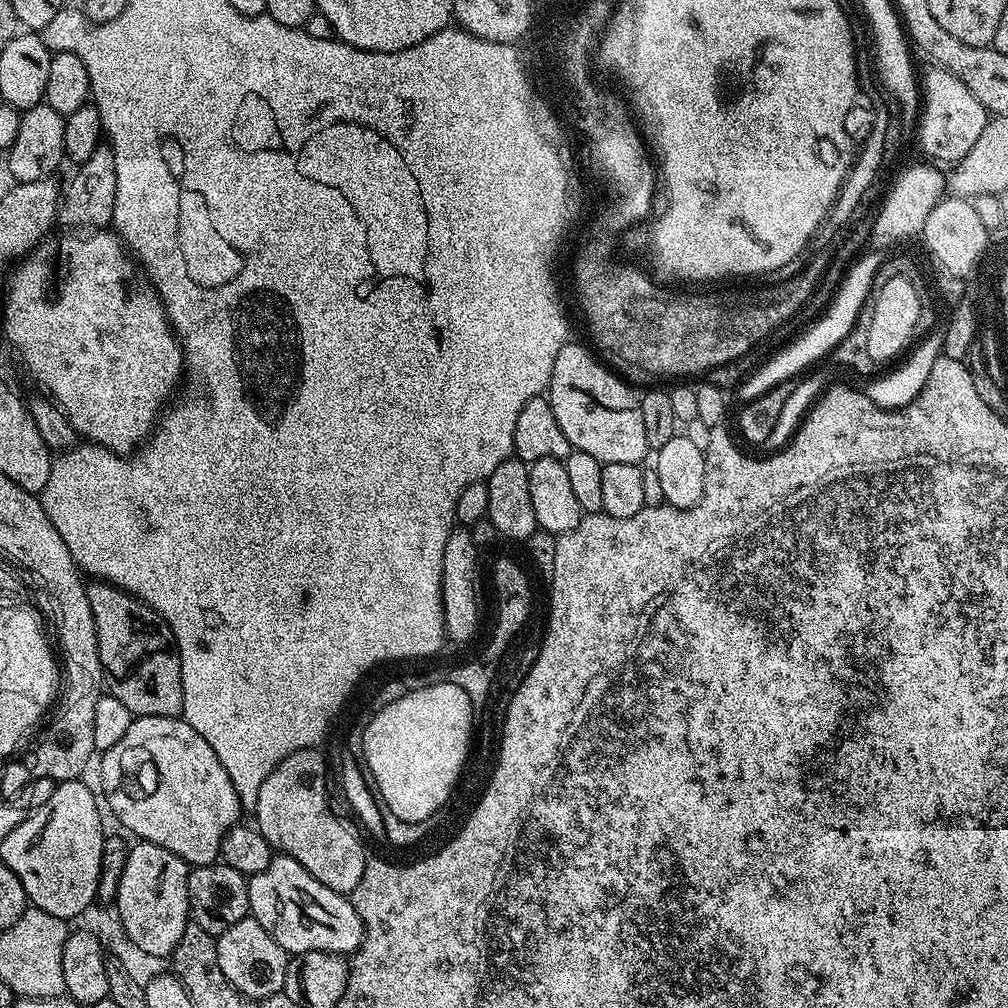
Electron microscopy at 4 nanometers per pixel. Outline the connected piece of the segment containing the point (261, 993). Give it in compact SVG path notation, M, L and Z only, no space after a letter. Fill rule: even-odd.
M249 914L242 922L234 922L230 930L216 937L218 950L218 970L226 974L230 986L234 986L244 996L257 1002L263 1002L266 997L275 992L284 991L286 970L290 954L267 932L254 917Z

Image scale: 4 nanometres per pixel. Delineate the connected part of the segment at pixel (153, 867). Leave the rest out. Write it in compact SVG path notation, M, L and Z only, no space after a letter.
M141 840L129 847L126 870L122 870L122 882L118 882L114 909L129 942L138 951L148 956L171 957L178 946L178 938L182 938L182 930L186 930L190 922L189 871L190 865L178 858L178 854L151 844L149 840Z

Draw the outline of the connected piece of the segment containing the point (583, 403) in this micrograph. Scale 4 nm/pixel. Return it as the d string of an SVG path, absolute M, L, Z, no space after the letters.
M565 342L562 350L558 350L558 358L554 358L554 370L546 389L546 399L554 410L554 418L558 418L558 426L562 426L562 434L566 434L575 451L590 454L590 458L599 460L601 465L610 462L640 464L643 456L650 452L642 422L640 396L632 393L627 388L629 385L615 371L605 367L592 352L593 357L582 345L572 343Z

